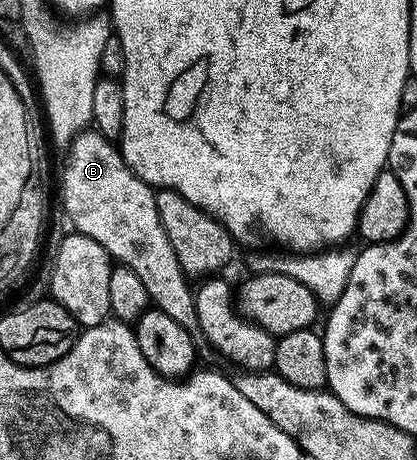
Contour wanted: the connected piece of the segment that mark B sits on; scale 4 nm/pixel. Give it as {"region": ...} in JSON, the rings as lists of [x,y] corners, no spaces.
{"region":[[[84,131],[75,136],[67,153],[67,166],[63,169],[63,209],[72,221],[74,232],[84,233],[89,239],[97,239],[101,247],[120,266],[131,268],[137,273],[137,279],[145,283],[145,291],[149,291],[151,305],[165,311],[175,322],[181,323],[185,331],[195,335],[199,333],[199,320],[195,306],[195,289],[192,282],[181,271],[181,263],[177,263],[177,251],[173,251],[173,243],[169,243],[169,235],[165,227],[161,227],[161,215],[155,202],[156,190],[146,185],[140,177],[123,161],[123,154],[113,144],[112,138],[104,137],[98,131]]]}

